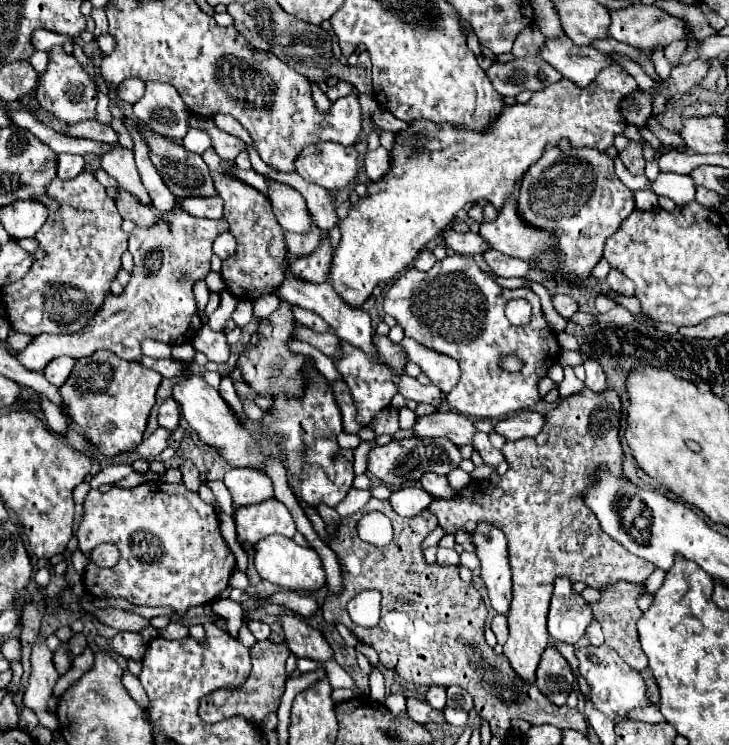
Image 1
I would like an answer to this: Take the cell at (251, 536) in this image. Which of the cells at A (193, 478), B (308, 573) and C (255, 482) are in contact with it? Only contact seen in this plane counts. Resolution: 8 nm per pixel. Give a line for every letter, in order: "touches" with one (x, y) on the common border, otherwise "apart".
A: apart
B: touches (272, 535)
C: touches (255, 503)

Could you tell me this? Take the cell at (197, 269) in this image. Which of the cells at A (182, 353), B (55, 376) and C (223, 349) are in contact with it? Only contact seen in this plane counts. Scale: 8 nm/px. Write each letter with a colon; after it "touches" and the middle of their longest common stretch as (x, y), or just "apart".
A: touches (181, 343)
B: touches (59, 356)
C: touches (196, 333)

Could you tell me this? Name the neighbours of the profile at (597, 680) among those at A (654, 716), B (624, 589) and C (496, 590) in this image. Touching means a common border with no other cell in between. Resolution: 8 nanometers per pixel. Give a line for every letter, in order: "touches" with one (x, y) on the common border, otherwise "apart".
A: touches (635, 709)
B: touches (621, 657)
C: apart

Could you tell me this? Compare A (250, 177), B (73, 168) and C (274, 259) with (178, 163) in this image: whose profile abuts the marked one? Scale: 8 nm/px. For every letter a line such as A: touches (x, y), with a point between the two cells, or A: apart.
A: apart
B: apart
C: touches (210, 174)

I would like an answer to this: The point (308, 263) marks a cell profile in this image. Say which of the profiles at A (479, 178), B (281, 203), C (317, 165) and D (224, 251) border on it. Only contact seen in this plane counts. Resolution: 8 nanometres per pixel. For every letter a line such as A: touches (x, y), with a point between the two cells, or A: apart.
A: touches (329, 266)
B: apart
C: apart
D: apart

